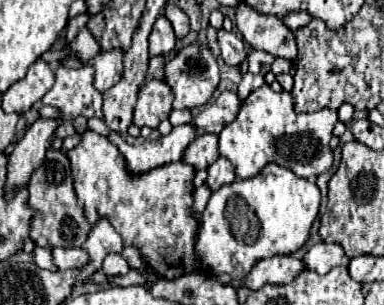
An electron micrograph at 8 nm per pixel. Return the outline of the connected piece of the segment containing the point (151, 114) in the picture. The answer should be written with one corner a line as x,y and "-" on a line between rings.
151,79
139,91
133,123
137,127
147,125
147,127
155,129
163,119
169,117
171,109
173,109
171,87
167,87
165,79
161,79
161,81

